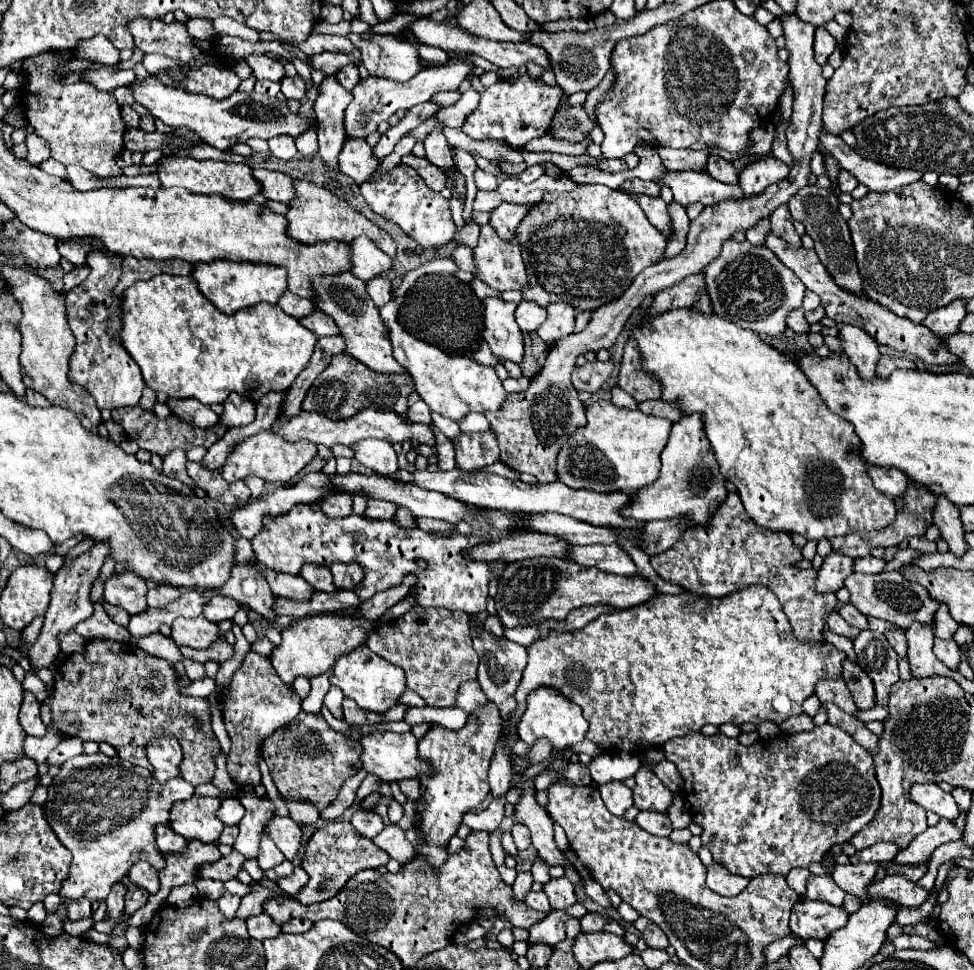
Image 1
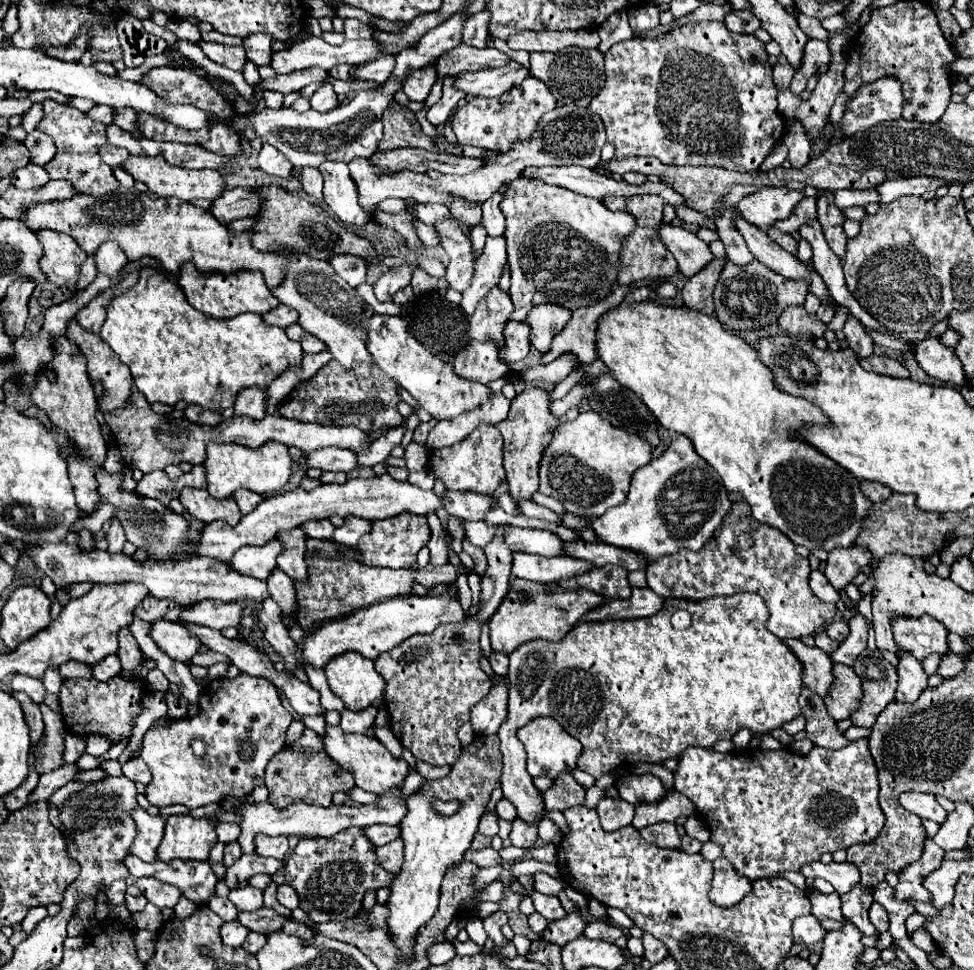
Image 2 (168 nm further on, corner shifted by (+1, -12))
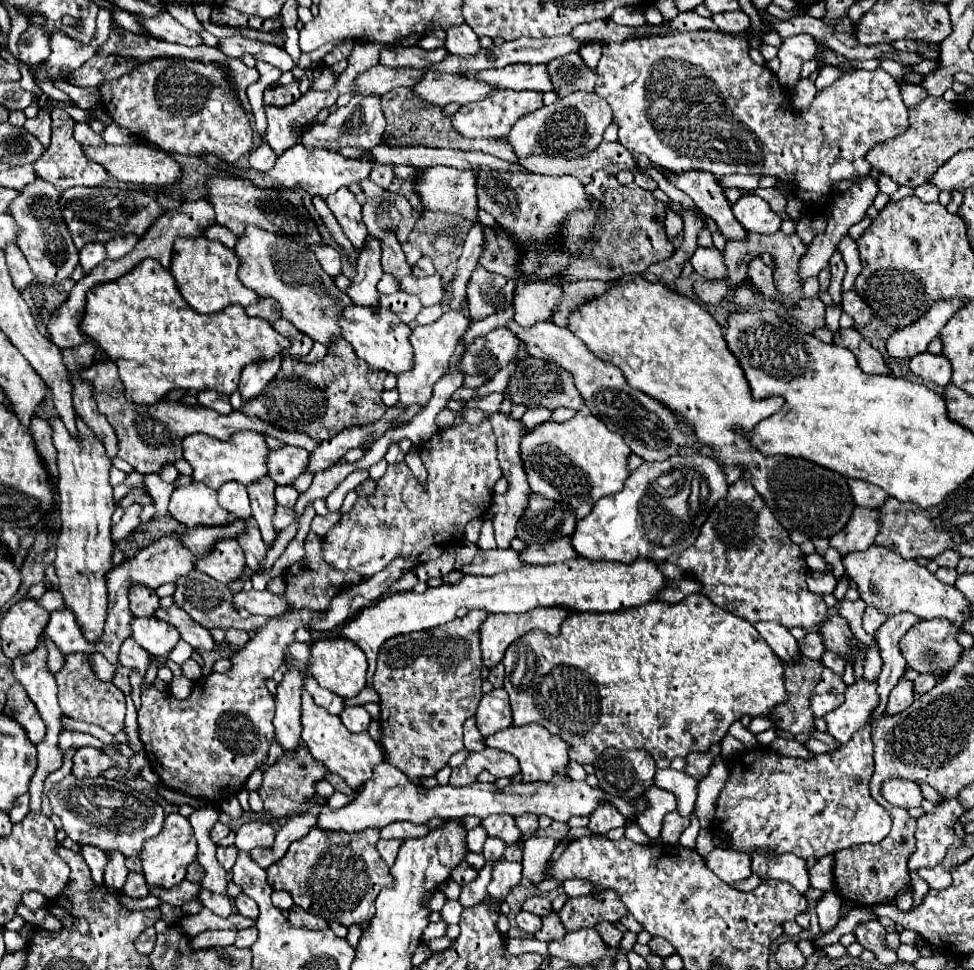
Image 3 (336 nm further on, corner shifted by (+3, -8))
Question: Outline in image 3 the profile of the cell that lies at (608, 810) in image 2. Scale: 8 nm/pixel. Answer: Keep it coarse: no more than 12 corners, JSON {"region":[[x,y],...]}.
{"region":[[598,807],[590,815],[588,829],[604,835],[624,827],[626,819],[614,807]]}

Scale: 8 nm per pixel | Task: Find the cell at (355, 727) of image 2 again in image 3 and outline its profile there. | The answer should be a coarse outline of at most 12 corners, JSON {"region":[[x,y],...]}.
{"region":[[346,707],[340,719],[352,733],[366,731],[372,717],[364,707]]}

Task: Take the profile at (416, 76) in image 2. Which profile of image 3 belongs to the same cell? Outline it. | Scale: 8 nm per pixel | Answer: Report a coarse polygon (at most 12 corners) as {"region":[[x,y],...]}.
{"region":[[426,73],[412,87],[438,105],[486,99],[496,87],[480,79]]}

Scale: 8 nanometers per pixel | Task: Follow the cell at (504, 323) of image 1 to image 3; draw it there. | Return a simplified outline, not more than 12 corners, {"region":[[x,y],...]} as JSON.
{"region":[[478,265],[468,281],[470,317],[510,307],[516,283]]}

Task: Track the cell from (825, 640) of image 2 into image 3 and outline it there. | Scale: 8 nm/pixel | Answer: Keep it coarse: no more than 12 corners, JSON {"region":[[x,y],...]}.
{"region":[[806,631],[798,645],[804,655],[820,661],[824,653],[818,631]]}

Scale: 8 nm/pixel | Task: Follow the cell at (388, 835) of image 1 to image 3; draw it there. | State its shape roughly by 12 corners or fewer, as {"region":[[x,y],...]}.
{"region":[[380,839],[378,853],[388,867],[394,865],[402,841]]}

